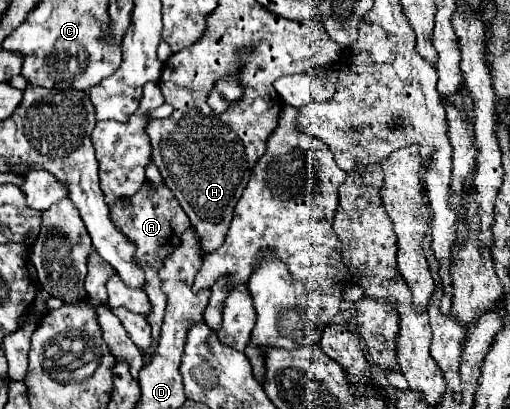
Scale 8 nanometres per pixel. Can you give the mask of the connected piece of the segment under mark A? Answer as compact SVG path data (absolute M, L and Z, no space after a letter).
M147 183L145 187L141 187L139 193L135 193L129 201L111 205L111 219L123 235L127 235L131 241L137 243L135 259L145 269L145 277L147 277L145 293L149 295L149 301L151 301L151 307L153 307L153 311L147 315L147 321L153 329L153 347L145 353L145 363L147 363L149 357L155 351L157 341L159 341L159 331L161 331L161 323L163 323L163 315L165 315L165 303L167 303L165 293L159 287L161 283L159 283L159 277L157 277L157 269L163 265L163 259L171 253L171 249L179 243L179 235L185 229L189 229L191 223L189 223L185 211L181 209L181 205L177 203L175 195L165 185L153 185L153 183Z

